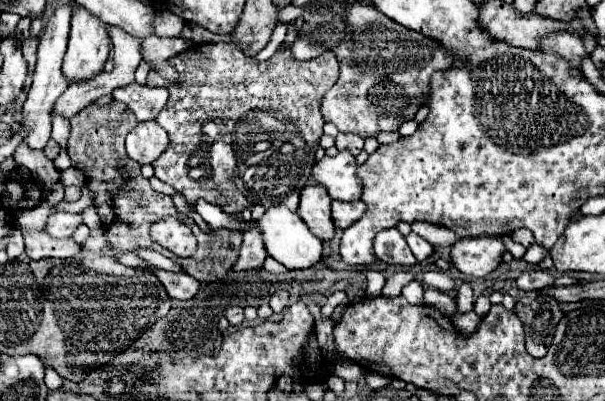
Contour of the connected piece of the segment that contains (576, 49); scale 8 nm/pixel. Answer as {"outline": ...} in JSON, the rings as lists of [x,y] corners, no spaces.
{"outline":[[[553,34],[543,40],[543,52],[557,52],[569,60],[573,68],[581,68],[581,60],[585,56],[585,46],[575,34]]]}

